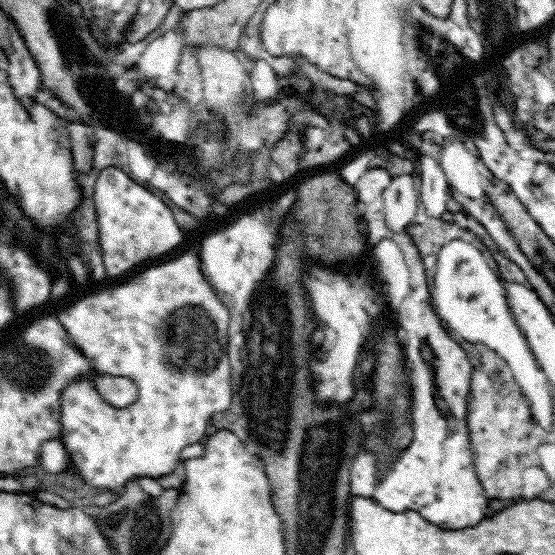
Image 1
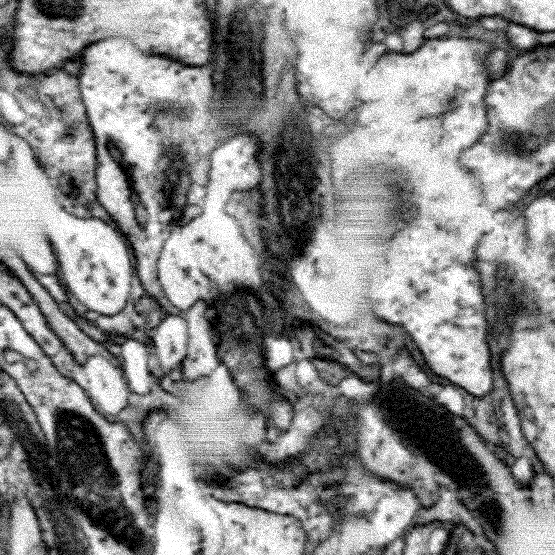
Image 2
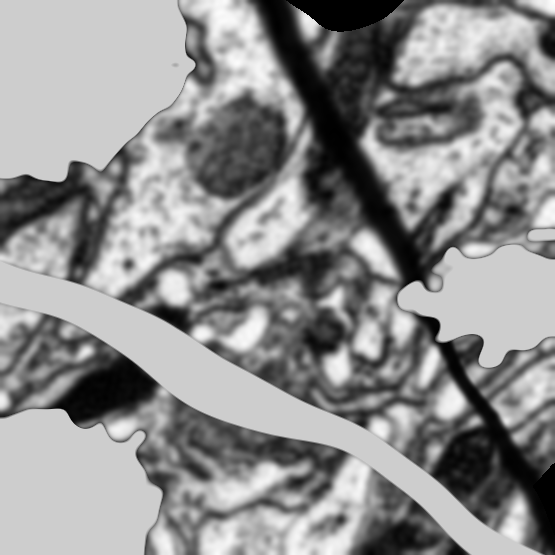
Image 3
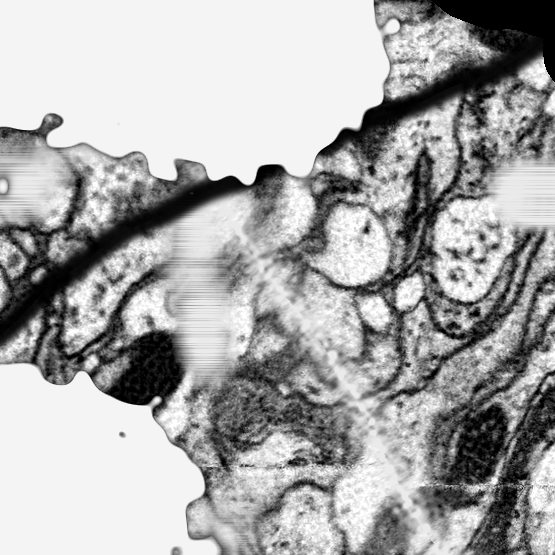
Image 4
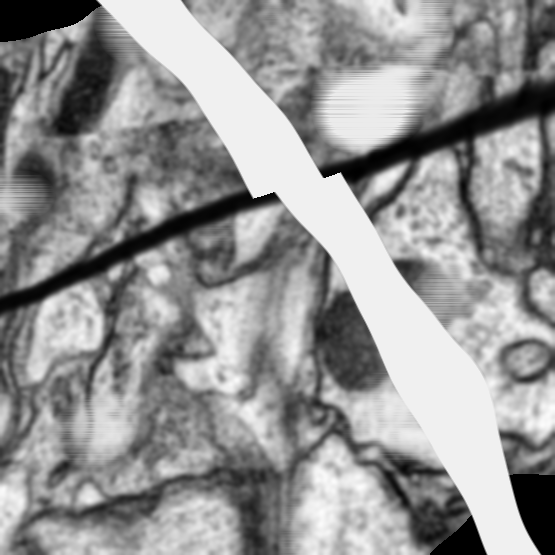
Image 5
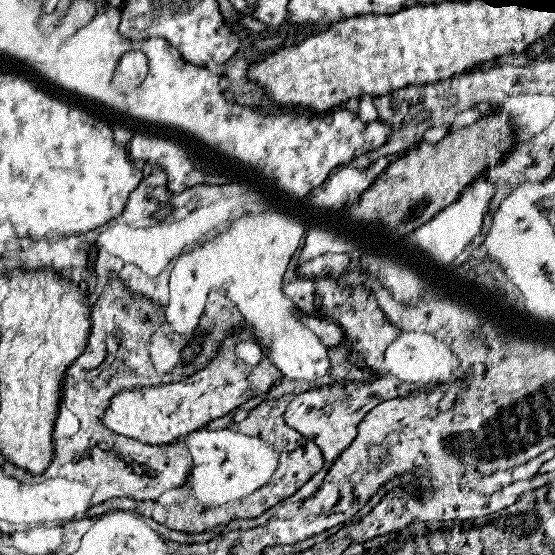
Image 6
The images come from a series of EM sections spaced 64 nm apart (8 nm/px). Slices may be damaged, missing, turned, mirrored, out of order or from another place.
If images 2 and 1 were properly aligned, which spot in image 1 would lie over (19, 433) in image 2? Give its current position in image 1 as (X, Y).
(520, 121)

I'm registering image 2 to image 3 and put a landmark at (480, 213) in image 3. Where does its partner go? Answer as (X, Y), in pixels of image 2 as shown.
(95, 192)

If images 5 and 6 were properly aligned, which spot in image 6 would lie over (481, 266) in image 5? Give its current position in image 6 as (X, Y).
(237, 110)

